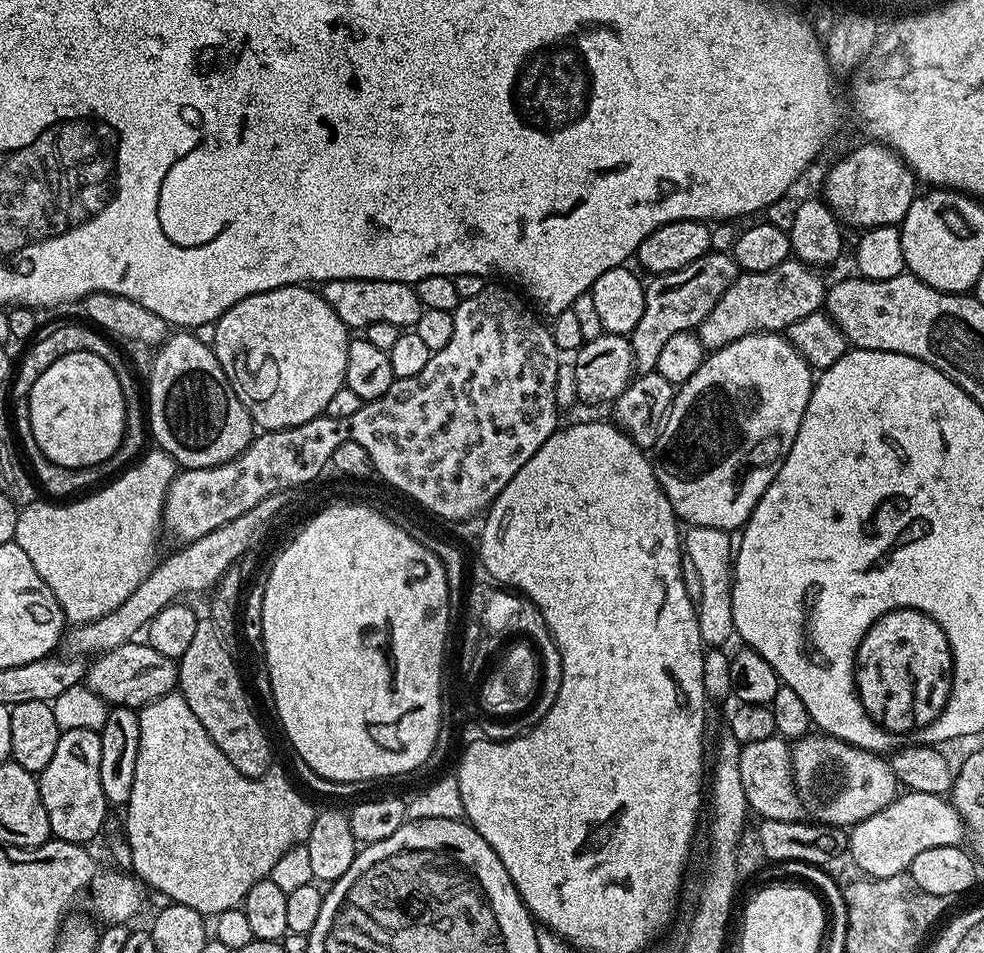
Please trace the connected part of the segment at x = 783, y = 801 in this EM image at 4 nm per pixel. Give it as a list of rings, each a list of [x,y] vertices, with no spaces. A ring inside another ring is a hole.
[[[777,734],[762,742],[750,742],[740,750],[738,770],[742,770],[742,786],[746,790],[746,802],[753,813],[757,812],[760,820],[774,819],[778,822],[799,821],[805,815],[806,805],[796,791],[796,783],[792,777],[792,750],[789,741]]]

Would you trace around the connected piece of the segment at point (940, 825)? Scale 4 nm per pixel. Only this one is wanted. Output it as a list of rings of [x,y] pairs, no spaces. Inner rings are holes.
[[[905,791],[878,810],[878,814],[870,814],[870,818],[851,825],[847,851],[865,877],[890,878],[907,873],[922,850],[934,850],[934,846],[960,846],[965,840],[965,822],[951,799]]]

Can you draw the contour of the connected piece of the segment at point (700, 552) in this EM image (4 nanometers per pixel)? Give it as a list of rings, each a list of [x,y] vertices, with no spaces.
[[[689,527],[682,536],[682,552],[691,557],[691,561],[695,563],[695,569],[698,570],[699,577],[702,578],[702,596],[696,610],[700,639],[708,646],[712,646],[712,644],[724,644],[728,639],[733,639],[736,636],[734,606],[732,605],[732,581],[734,579],[733,537],[721,530],[721,528]]]

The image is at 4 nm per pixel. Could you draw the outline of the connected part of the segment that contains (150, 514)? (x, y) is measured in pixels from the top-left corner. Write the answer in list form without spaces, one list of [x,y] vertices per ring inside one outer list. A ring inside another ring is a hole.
[[[161,450],[153,451],[145,451],[115,479],[96,490],[101,492],[93,491],[71,502],[37,502],[20,508],[14,543],[26,550],[26,558],[30,558],[34,570],[38,570],[38,578],[42,578],[46,586],[50,586],[69,625],[90,623],[122,606],[157,563],[156,539],[162,536],[164,499],[170,482],[176,476],[178,465],[167,453]]]

